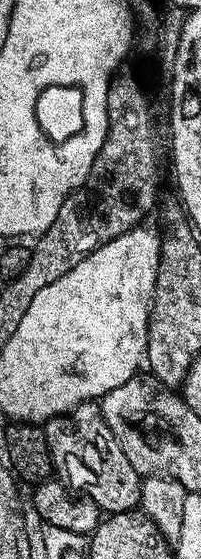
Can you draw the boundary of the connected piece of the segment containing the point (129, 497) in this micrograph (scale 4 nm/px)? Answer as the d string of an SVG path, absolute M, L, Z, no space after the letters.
M96 402L80 403L75 410L67 415L54 415L53 418L45 420L43 430L49 452L53 458L54 468L58 472L62 471L65 474L63 476L64 482L74 492L88 495L105 513L131 511L140 504L142 476L137 474L137 470L123 453L121 442L111 433L100 406Z

